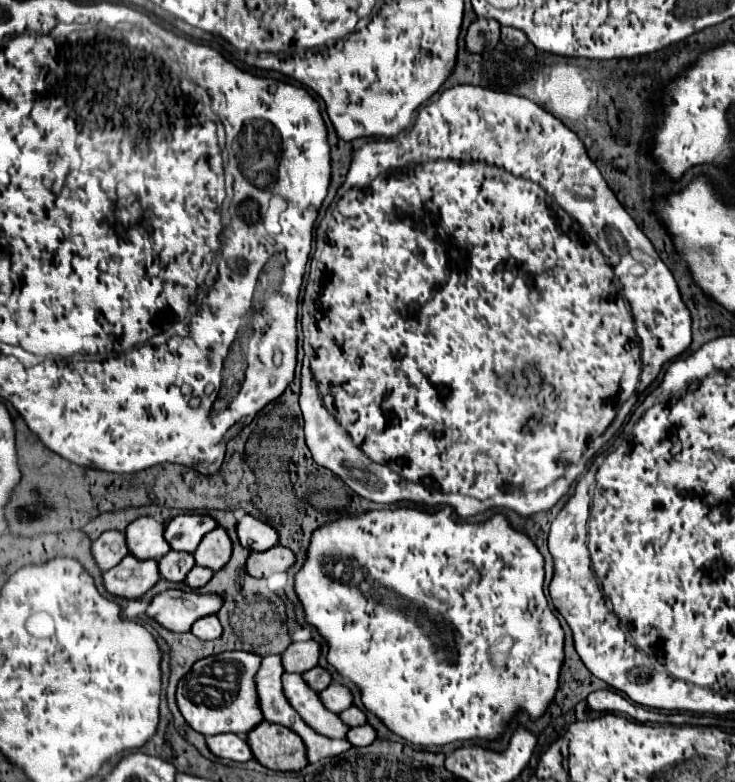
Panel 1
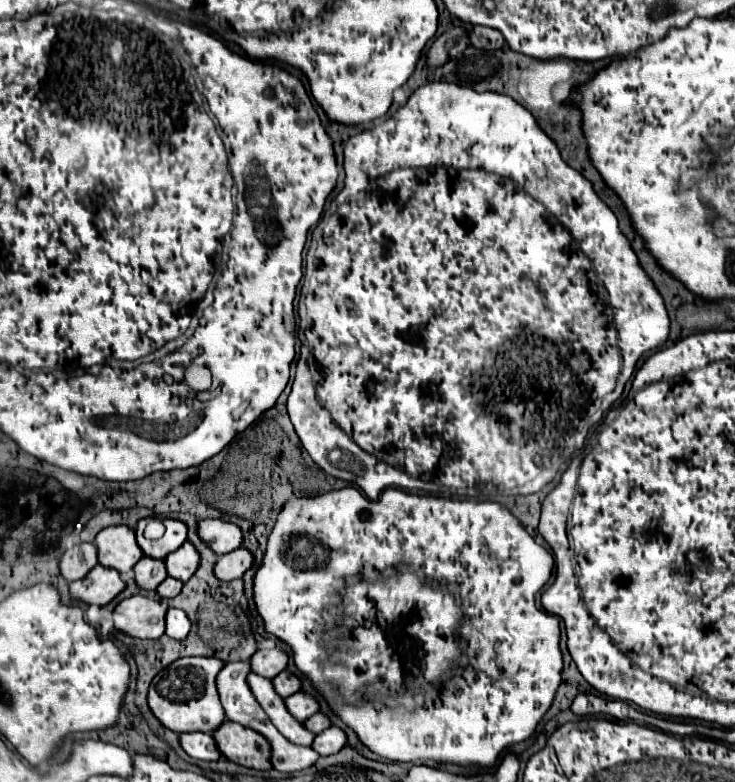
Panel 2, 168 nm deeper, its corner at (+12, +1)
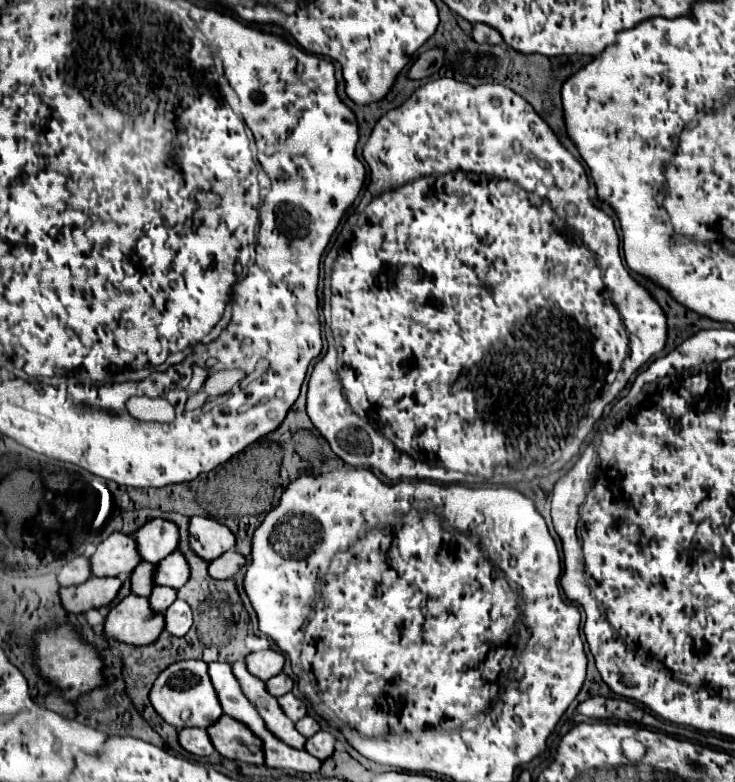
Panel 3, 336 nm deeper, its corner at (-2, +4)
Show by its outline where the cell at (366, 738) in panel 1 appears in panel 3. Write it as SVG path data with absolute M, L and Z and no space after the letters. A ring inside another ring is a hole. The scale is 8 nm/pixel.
M318 731L316 735L312 735L312 737L306 739L304 749L306 749L308 753L312 753L314 757L318 757L320 761L324 761L324 759L328 759L328 757L332 755L332 751L334 751L334 737L332 737L332 733L328 733L328 731Z

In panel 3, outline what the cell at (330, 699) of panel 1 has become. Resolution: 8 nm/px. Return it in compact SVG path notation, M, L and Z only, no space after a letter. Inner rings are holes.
M294 693L280 695L280 697L278 697L278 705L280 705L280 709L284 711L284 715L286 715L288 719L292 719L292 721L298 721L300 717L306 715L306 705L304 705L298 697L294 697Z

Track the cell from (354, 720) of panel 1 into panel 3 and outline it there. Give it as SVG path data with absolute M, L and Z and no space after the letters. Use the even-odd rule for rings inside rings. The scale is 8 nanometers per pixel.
M302 717L300 721L296 721L294 727L296 727L298 733L304 735L304 737L312 737L316 731L320 731L320 725L318 725L316 719L312 719L312 717Z

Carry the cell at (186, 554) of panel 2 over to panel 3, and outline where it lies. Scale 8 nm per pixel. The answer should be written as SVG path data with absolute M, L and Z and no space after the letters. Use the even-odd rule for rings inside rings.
M174 551L170 553L160 565L156 565L152 575L154 587L172 587L180 589L188 581L188 563L184 561L184 555Z

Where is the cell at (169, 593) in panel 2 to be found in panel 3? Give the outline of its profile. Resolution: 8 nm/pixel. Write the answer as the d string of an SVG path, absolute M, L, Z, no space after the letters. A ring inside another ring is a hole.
M154 587L152 595L150 595L150 609L154 613L164 613L176 599L176 591L168 589L168 587Z

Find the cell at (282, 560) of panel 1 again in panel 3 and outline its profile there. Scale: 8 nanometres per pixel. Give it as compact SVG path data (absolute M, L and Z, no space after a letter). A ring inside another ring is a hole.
M230 549L222 557L216 557L208 563L208 575L212 579L230 579L242 565L244 565L244 557L238 555L234 549Z

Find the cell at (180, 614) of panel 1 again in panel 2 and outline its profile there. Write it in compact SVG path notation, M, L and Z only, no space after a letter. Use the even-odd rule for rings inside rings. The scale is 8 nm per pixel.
M130 596L114 610L114 626L134 638L160 638L166 630L168 608L148 596Z

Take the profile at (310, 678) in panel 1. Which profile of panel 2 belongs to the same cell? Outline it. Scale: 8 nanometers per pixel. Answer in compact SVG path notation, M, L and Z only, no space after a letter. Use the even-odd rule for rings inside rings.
M284 670L284 672L280 672L280 674L274 678L274 688L276 688L276 692L278 692L282 698L286 698L286 696L298 692L298 690L302 688L302 682L300 682L300 678L298 678L296 674Z

